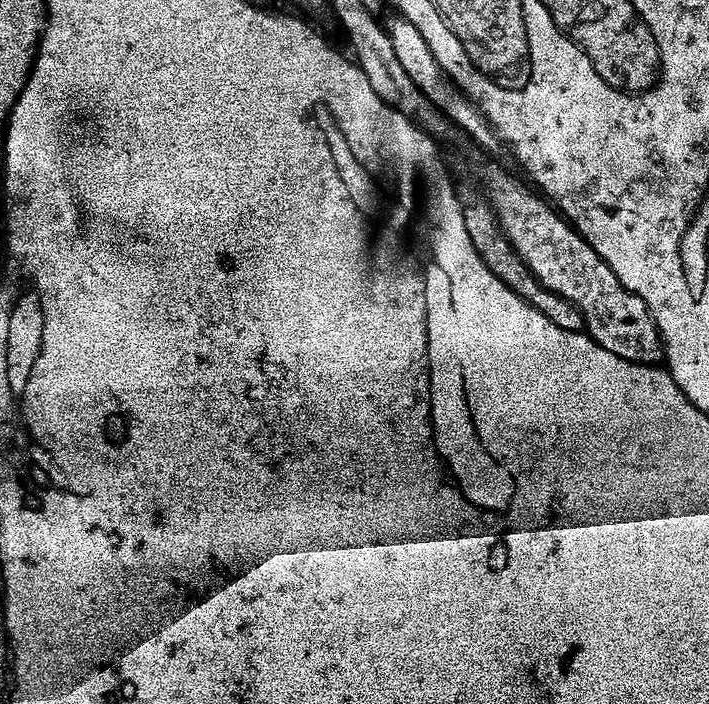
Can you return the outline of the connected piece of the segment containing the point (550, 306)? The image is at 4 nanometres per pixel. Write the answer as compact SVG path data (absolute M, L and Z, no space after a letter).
M479 199L473 204L465 203L463 210L466 234L470 234L470 242L474 242L474 250L478 250L482 262L486 262L486 266L490 266L491 272L498 278L502 278L502 282L506 286L510 286L510 290L514 290L514 294L518 294L518 298L530 302L530 306L534 306L534 310L546 314L546 318L550 318L550 322L554 322L554 326L562 326L562 330L585 331L584 319L578 306L574 306L569 300L554 294L546 286L542 286L542 282L538 282L536 275L528 269L526 262L522 262L520 255L514 250L514 246L506 238L503 230L500 229L500 223L491 204L487 199Z

